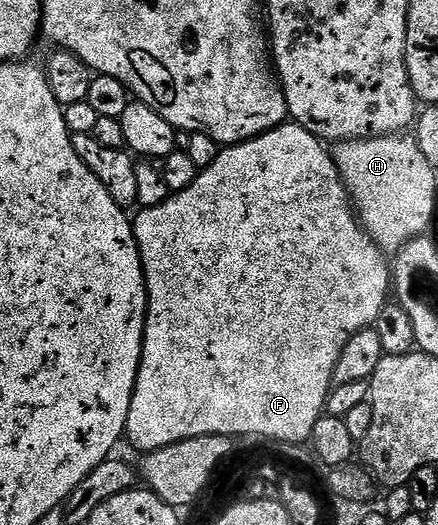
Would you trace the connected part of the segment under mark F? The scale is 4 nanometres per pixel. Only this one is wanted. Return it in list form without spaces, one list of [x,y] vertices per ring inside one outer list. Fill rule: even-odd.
[[[288,120],[288,121],[286,121],[286,122],[284,122],[284,123],[283,123],[283,125],[281,125],[281,126],[278,126],[278,127],[277,127],[277,128],[273,128],[273,129],[272,129],[272,130],[267,130],[267,131],[265,131],[265,132],[264,132],[264,133],[263,133],[263,134],[258,134],[258,136],[256,136],[256,138],[250,138],[250,139],[249,139],[249,140],[248,140],[248,142],[239,142],[239,143],[237,143],[237,144],[236,144],[236,146],[228,146],[228,147],[226,147],[226,148],[223,148],[223,149],[220,149],[220,152],[219,152],[219,155],[218,155],[218,156],[217,156],[217,158],[216,158],[216,159],[215,159],[215,160],[213,160],[213,162],[212,162],[212,163],[211,163],[211,164],[209,164],[209,165],[208,165],[208,166],[207,166],[207,167],[205,167],[205,168],[203,168],[203,169],[200,169],[200,171],[199,171],[199,175],[198,175],[198,176],[197,176],[197,180],[193,180],[193,184],[189,184],[189,188],[185,188],[185,189],[184,189],[184,190],[177,190],[177,191],[174,191],[174,193],[172,193],[172,194],[171,194],[171,195],[170,195],[170,196],[168,196],[168,197],[167,197],[167,198],[166,198],[166,200],[164,200],[164,201],[163,201],[163,202],[162,202],[162,203],[161,203],[161,204],[157,204],[157,205],[156,205],[156,206],[144,206],[144,207],[142,207],[142,209],[140,209],[140,210],[139,210],[139,211],[138,211],[138,212],[139,212],[139,213],[140,213],[140,214],[139,214],[139,215],[137,215],[137,216],[136,216],[136,215],[134,215],[134,218],[133,218],[133,225],[134,225],[134,228],[135,228],[135,239],[136,239],[136,240],[137,240],[137,248],[138,248],[138,249],[139,249],[139,255],[140,255],[140,256],[141,256],[141,264],[142,264],[142,265],[143,265],[143,275],[144,275],[144,276],[145,276],[145,284],[146,284],[146,285],[147,285],[147,323],[146,323],[146,324],[145,324],[145,336],[144,336],[144,337],[143,337],[143,359],[142,359],[142,360],[141,360],[141,364],[140,364],[140,365],[139,365],[139,375],[138,375],[138,376],[137,376],[137,384],[136,384],[136,385],[135,385],[135,395],[134,395],[134,396],[133,396],[133,400],[132,400],[132,401],[131,401],[131,411],[130,411],[130,412],[129,412],[129,416],[128,416],[128,417],[127,417],[127,429],[126,429],[126,431],[125,431],[125,438],[126,438],[126,441],[128,441],[128,440],[129,440],[129,441],[131,441],[131,442],[132,442],[132,444],[133,444],[133,445],[135,445],[135,446],[136,446],[136,448],[137,448],[137,449],[139,449],[139,450],[143,450],[143,451],[142,451],[142,452],[154,452],[154,451],[157,451],[157,450],[160,450],[160,449],[161,449],[161,448],[165,448],[165,447],[166,447],[166,446],[168,446],[168,445],[169,445],[169,444],[177,444],[177,443],[178,443],[178,442],[180,442],[180,441],[181,441],[181,440],[189,440],[189,439],[190,439],[190,438],[196,438],[196,437],[197,437],[197,436],[205,436],[205,435],[206,435],[206,434],[225,434],[225,435],[228,435],[228,436],[242,436],[242,435],[241,435],[241,434],[260,434],[260,436],[261,436],[261,437],[263,437],[263,440],[269,440],[269,439],[265,439],[265,438],[276,438],[276,440],[277,440],[277,441],[276,441],[276,443],[279,443],[279,444],[282,444],[282,443],[306,443],[306,442],[307,442],[307,441],[308,441],[308,439],[310,439],[310,437],[311,437],[311,433],[312,433],[312,432],[313,432],[313,428],[314,428],[314,427],[315,427],[315,425],[316,425],[316,424],[317,424],[317,420],[318,420],[318,419],[319,419],[319,418],[321,418],[321,417],[324,417],[324,414],[325,414],[325,407],[326,407],[326,404],[327,404],[327,398],[328,398],[328,396],[329,396],[329,395],[331,395],[331,387],[332,387],[332,385],[333,385],[333,383],[334,383],[334,381],[335,381],[335,369],[336,369],[336,368],[337,368],[337,364],[338,364],[338,363],[339,363],[339,361],[340,361],[340,360],[341,360],[341,354],[342,354],[342,352],[343,352],[343,350],[344,350],[344,348],[346,348],[346,346],[347,346],[347,345],[348,345],[348,344],[349,344],[349,340],[350,340],[350,339],[351,339],[351,338],[352,338],[352,336],[354,336],[354,334],[356,334],[356,333],[357,333],[357,332],[361,332],[361,331],[362,331],[362,330],[365,330],[365,329],[368,329],[368,328],[371,328],[371,327],[374,327],[374,324],[375,324],[375,321],[376,321],[376,320],[377,320],[377,316],[378,316],[378,315],[379,315],[379,314],[380,314],[380,313],[381,313],[381,312],[382,312],[382,311],[383,311],[383,309],[385,309],[385,307],[387,307],[387,306],[388,306],[388,305],[389,305],[389,298],[387,298],[387,293],[388,293],[388,294],[389,294],[389,295],[390,295],[390,294],[391,294],[391,293],[392,293],[392,290],[393,290],[393,270],[392,270],[392,267],[391,267],[391,266],[390,266],[390,265],[389,265],[389,258],[388,258],[388,255],[387,255],[387,254],[386,254],[386,253],[385,253],[385,251],[384,251],[384,250],[382,250],[382,248],[380,248],[380,246],[379,246],[379,245],[377,245],[377,244],[376,244],[376,243],[375,243],[375,242],[374,242],[374,241],[373,241],[373,240],[372,240],[372,239],[371,239],[371,235],[370,235],[370,234],[368,234],[368,233],[367,233],[367,231],[366,231],[366,230],[364,230],[364,229],[363,229],[363,224],[362,224],[362,222],[360,222],[360,221],[359,221],[359,216],[358,216],[358,214],[356,214],[356,213],[355,213],[355,207],[354,207],[354,205],[353,205],[353,203],[352,203],[352,201],[351,201],[351,195],[350,195],[350,194],[348,194],[348,193],[347,193],[347,185],[346,185],[346,183],[344,183],[344,182],[343,182],[343,177],[341,177],[341,175],[340,175],[340,174],[339,174],[339,169],[338,169],[338,168],[337,168],[337,164],[336,164],[336,163],[335,163],[335,159],[334,159],[334,157],[333,157],[333,154],[332,154],[332,151],[331,151],[331,150],[330,150],[330,149],[328,149],[328,147],[327,147],[327,146],[326,146],[326,145],[325,145],[325,143],[324,143],[324,141],[323,141],[323,139],[321,139],[321,138],[318,138],[318,136],[316,136],[316,134],[314,134],[314,133],[313,133],[313,132],[309,132],[309,131],[308,131],[308,130],[307,130],[307,129],[305,129],[305,128],[304,128],[304,126],[301,126],[301,125],[299,125],[299,123],[298,123],[298,122],[296,122],[296,121],[294,121],[294,120]]]

